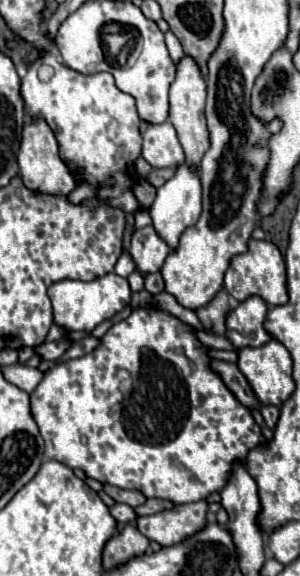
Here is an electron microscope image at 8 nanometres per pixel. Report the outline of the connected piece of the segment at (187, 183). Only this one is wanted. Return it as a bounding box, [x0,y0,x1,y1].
[149,163,202,249]

